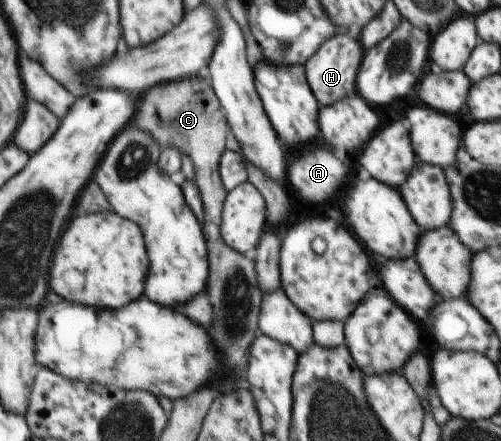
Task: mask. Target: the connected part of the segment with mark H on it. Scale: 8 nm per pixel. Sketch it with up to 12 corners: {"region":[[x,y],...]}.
{"region":[[355,31],[325,40],[306,62],[320,106],[357,94],[365,51]]}

